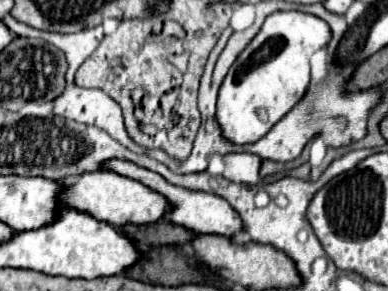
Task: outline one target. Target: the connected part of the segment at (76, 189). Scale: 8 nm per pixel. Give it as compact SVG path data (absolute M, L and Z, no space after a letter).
M101 170L81 176L77 184L71 184L67 192L61 196L61 200L81 212L89 212L91 216L97 216L99 220L105 220L117 228L125 224L153 224L165 220L165 214L173 210L173 204L157 190L141 184L139 180L121 176L113 170Z

